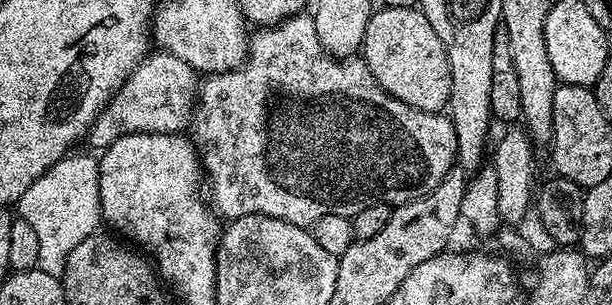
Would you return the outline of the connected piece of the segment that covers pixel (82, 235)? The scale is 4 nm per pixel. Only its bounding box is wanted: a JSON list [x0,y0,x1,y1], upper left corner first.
[16,153,103,276]

